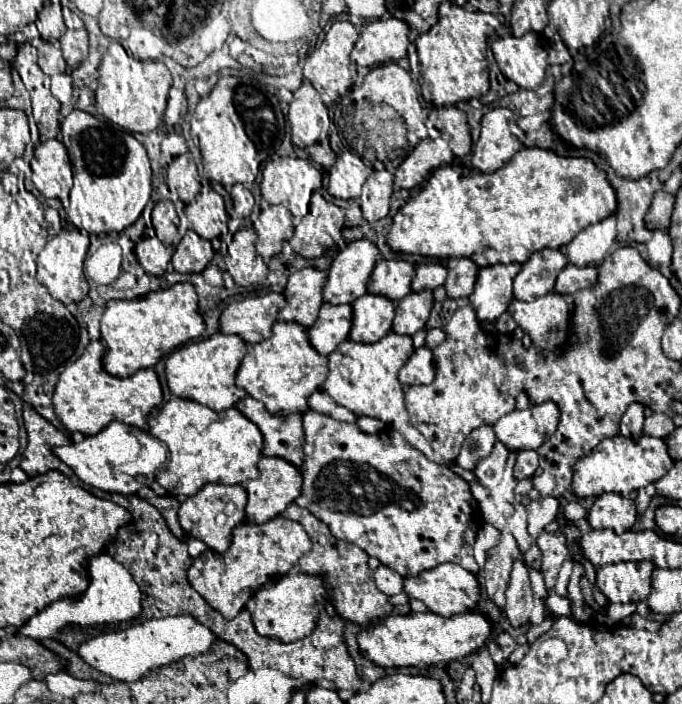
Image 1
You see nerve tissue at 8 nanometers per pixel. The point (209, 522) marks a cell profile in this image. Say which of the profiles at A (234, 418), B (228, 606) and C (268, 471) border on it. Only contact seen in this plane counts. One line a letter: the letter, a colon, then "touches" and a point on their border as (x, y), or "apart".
A: touches (212, 483)
B: touches (230, 541)
C: touches (245, 503)

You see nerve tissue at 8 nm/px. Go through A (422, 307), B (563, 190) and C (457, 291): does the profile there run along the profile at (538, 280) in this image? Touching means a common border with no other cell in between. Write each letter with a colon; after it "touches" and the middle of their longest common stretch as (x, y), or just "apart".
A: apart
B: touches (539, 250)
C: apart

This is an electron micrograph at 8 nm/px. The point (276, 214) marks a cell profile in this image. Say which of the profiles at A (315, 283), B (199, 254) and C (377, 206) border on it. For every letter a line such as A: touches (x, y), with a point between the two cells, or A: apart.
A: apart
B: apart
C: apart

